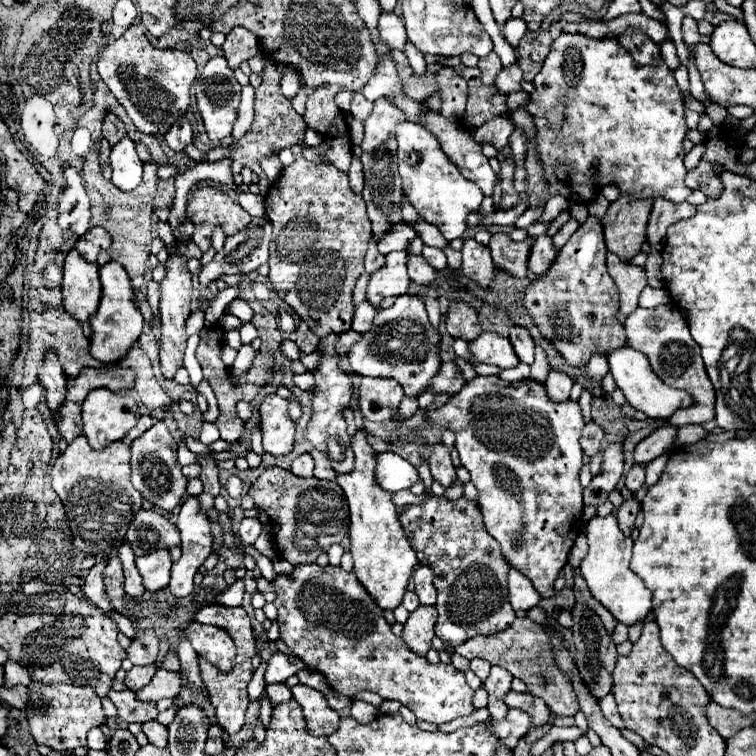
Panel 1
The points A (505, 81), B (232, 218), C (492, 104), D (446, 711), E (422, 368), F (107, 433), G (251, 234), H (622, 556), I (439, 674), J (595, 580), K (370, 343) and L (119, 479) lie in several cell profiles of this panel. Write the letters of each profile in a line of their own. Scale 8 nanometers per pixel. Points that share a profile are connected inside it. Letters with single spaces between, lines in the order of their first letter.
A
B
C
D I
E K
F
G
H J
L

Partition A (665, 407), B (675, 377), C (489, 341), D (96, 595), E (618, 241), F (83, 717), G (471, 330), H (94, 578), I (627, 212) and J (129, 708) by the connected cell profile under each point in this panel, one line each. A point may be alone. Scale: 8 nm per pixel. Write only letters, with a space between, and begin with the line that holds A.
A
B
C
D H
E I
F
G
J

